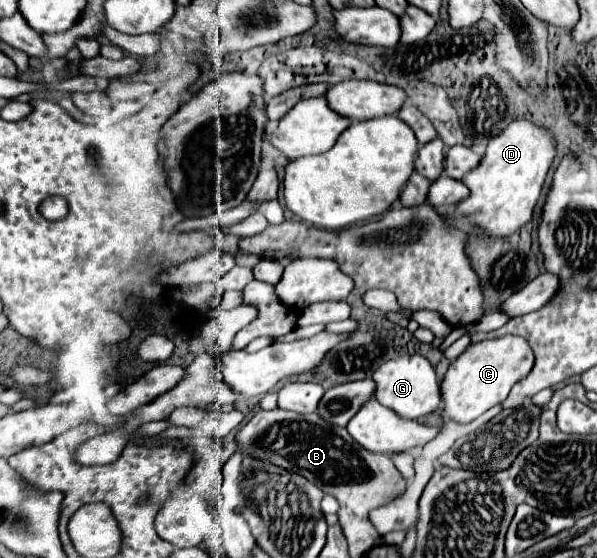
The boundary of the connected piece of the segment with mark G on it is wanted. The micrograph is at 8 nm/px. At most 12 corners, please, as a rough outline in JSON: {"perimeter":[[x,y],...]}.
{"perimeter":[[404,354],[372,374],[374,398],[414,420],[440,404],[424,356]]}

